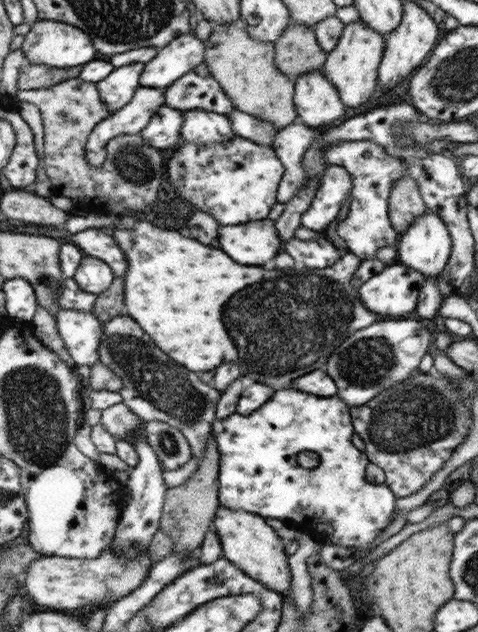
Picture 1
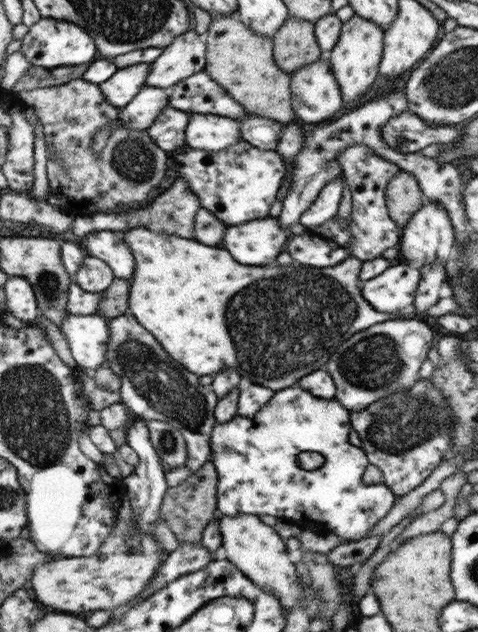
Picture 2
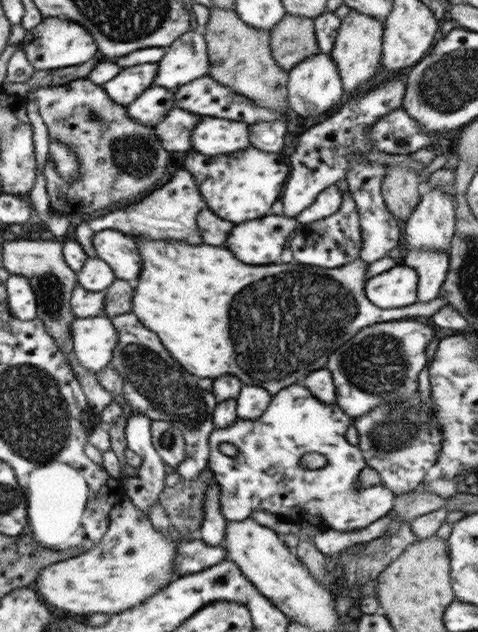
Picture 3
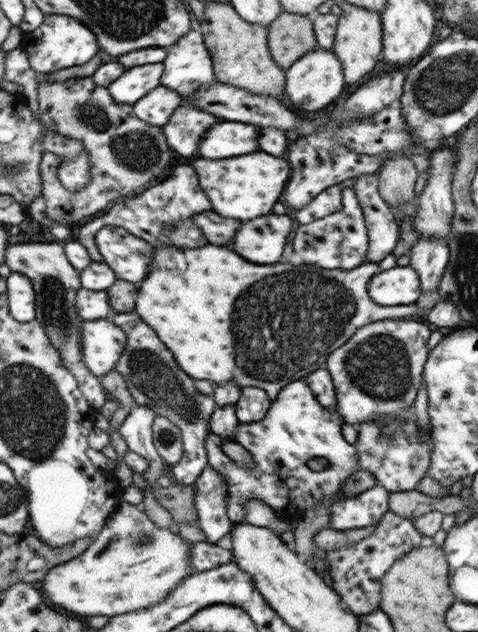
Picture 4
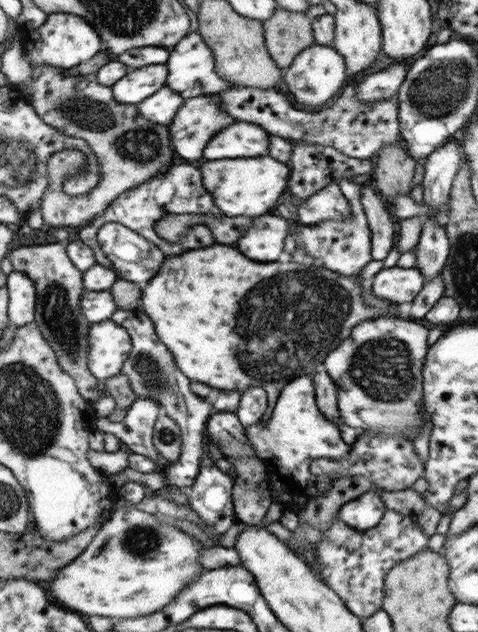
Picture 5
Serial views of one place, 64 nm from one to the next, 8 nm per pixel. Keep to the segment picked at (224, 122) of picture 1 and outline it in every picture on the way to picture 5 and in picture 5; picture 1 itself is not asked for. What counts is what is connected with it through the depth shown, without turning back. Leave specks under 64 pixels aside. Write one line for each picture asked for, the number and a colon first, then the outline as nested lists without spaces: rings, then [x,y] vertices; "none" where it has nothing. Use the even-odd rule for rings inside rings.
2: [[[189,114],[189,126],[185,128],[185,142],[189,148],[221,152],[243,140],[239,122],[213,114]]]
3: [[[203,116],[193,130],[193,152],[205,156],[223,156],[251,148],[249,126],[221,118]]]
4: [[[223,122],[213,124],[199,144],[199,158],[219,160],[239,154],[249,154],[261,150],[259,146],[261,128],[243,122]]]
5: [[[235,122],[223,128],[203,150],[203,158],[221,160],[221,158],[251,158],[269,154],[269,134],[255,124]]]

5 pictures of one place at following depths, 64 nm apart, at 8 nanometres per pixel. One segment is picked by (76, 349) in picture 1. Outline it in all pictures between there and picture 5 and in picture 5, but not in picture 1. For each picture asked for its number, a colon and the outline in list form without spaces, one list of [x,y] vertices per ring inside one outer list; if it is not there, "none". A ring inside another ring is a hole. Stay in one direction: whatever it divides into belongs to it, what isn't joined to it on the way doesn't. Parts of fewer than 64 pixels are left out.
2: [[[67,314],[59,330],[69,344],[77,368],[91,372],[105,364],[109,344],[109,328],[105,318]]]
3: [[[75,318],[69,332],[73,336],[73,352],[81,366],[97,374],[111,364],[115,344],[119,340],[115,328],[111,326],[111,318]]]
4: [[[109,318],[81,322],[79,336],[83,346],[83,362],[93,376],[99,378],[117,368],[127,346],[127,338]]]
5: [[[111,320],[89,324],[89,372],[103,384],[103,380],[117,376],[131,352],[127,332]]]

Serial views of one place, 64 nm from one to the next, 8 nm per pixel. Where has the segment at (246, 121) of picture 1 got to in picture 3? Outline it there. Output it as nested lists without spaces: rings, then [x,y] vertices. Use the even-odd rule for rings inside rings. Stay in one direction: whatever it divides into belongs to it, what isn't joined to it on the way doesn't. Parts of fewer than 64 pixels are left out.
[[[255,122],[247,126],[249,126],[251,148],[273,152],[273,154],[285,152],[285,144],[289,136],[285,130],[285,122]]]

